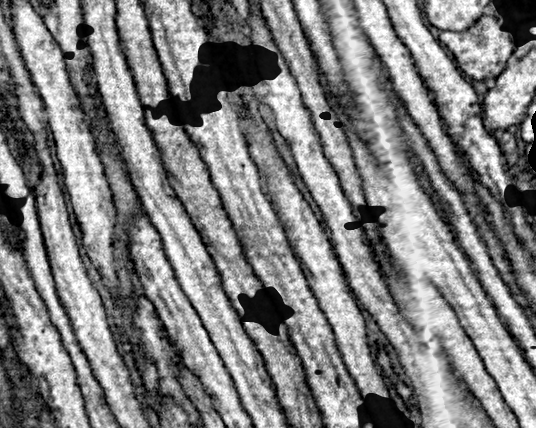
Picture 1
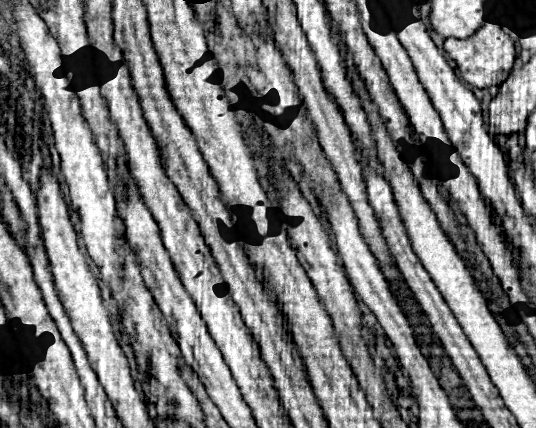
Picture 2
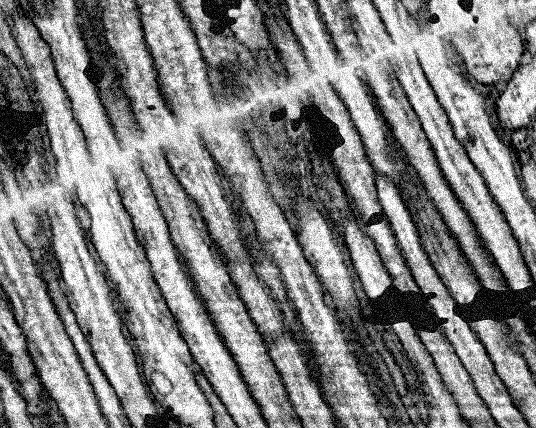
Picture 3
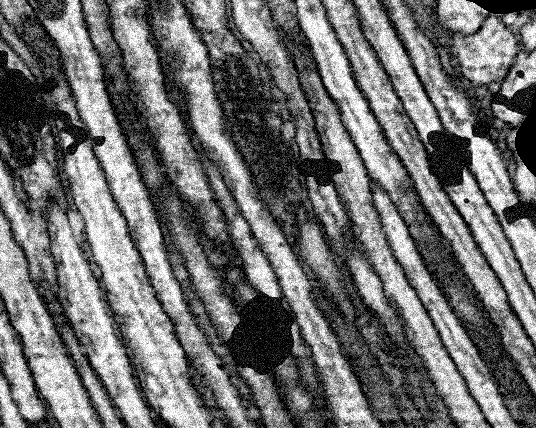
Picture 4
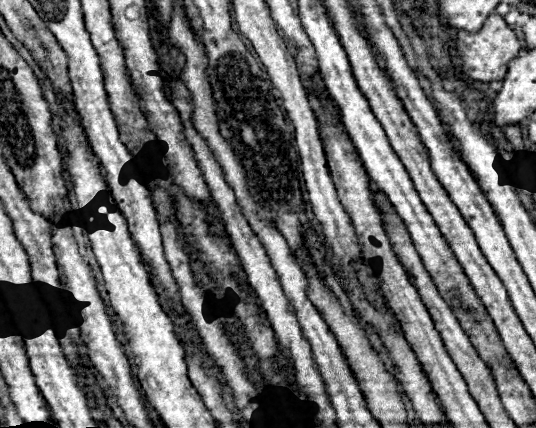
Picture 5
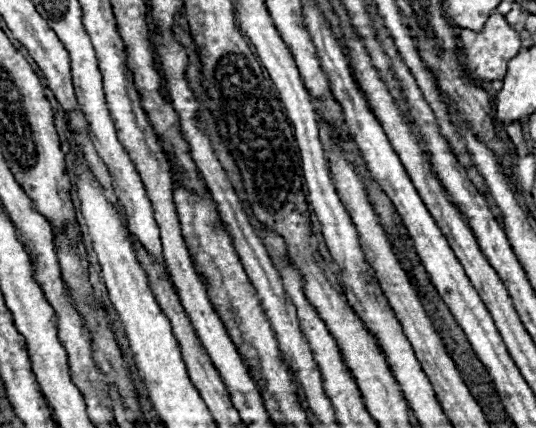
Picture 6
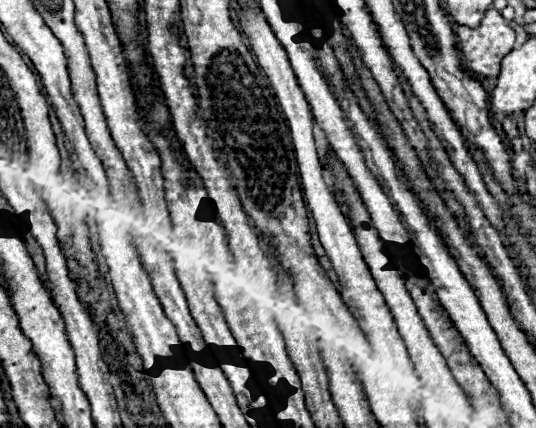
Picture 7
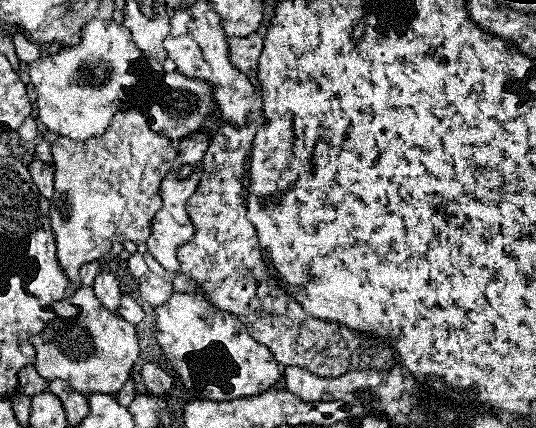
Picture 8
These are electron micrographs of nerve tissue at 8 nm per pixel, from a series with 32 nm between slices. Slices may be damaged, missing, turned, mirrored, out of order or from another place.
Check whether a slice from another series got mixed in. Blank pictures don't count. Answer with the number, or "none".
8

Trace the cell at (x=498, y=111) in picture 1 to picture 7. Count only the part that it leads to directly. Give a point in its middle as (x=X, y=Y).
(x=522, y=71)

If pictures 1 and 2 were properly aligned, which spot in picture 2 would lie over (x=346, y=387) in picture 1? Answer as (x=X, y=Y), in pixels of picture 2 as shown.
(x=344, y=378)

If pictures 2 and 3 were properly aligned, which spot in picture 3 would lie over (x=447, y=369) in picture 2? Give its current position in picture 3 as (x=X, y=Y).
(x=454, y=366)

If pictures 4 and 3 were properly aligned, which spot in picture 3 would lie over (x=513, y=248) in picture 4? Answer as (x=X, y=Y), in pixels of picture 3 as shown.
(x=520, y=245)

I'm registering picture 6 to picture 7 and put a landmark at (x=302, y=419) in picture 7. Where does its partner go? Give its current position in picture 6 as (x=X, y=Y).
(x=296, y=416)

